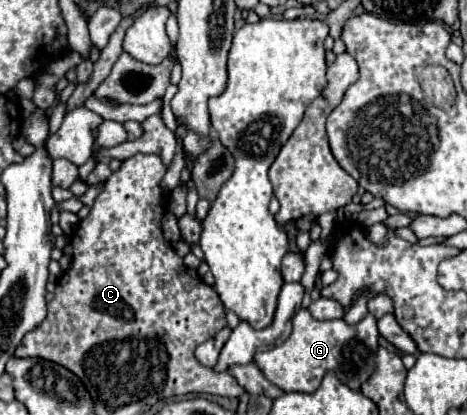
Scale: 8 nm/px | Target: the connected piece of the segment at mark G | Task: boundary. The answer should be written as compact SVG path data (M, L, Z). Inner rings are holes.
M300 309L294 315L292 335L274 349L258 351L254 355L254 361L266 379L286 393L314 393L326 373L336 373L338 381L344 381L344 385L348 385L352 391L360 391L362 383L368 381L368 377L372 377L376 371L378 337L376 317L370 313L362 321L350 325L344 319L318 321L308 313L308 309Z

